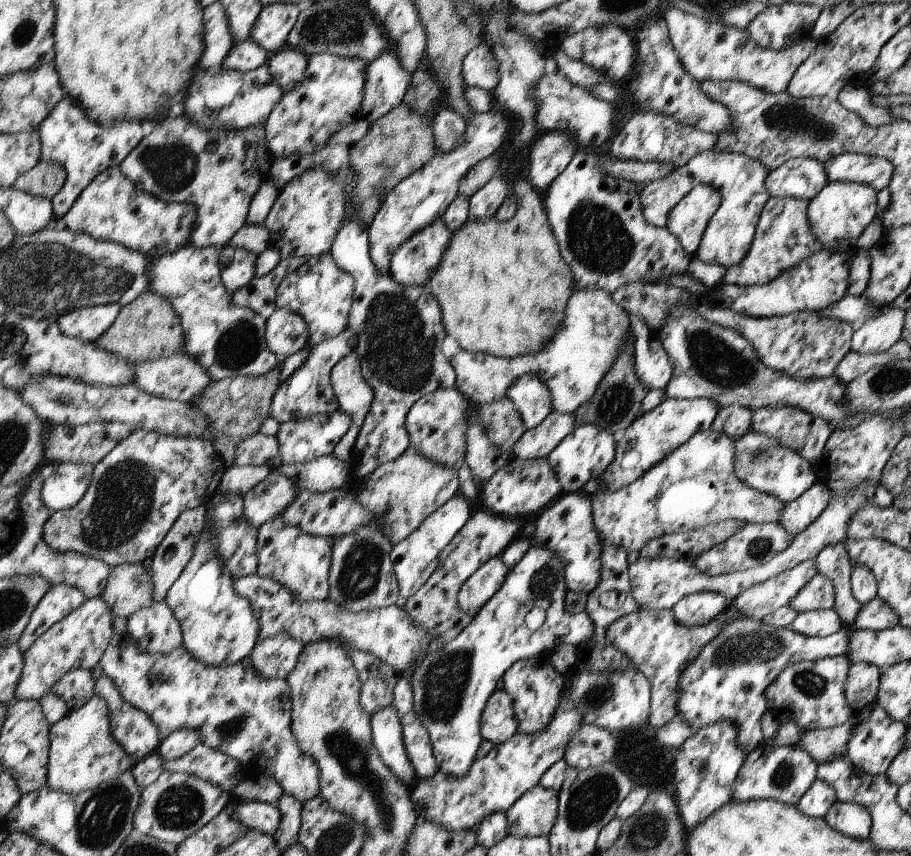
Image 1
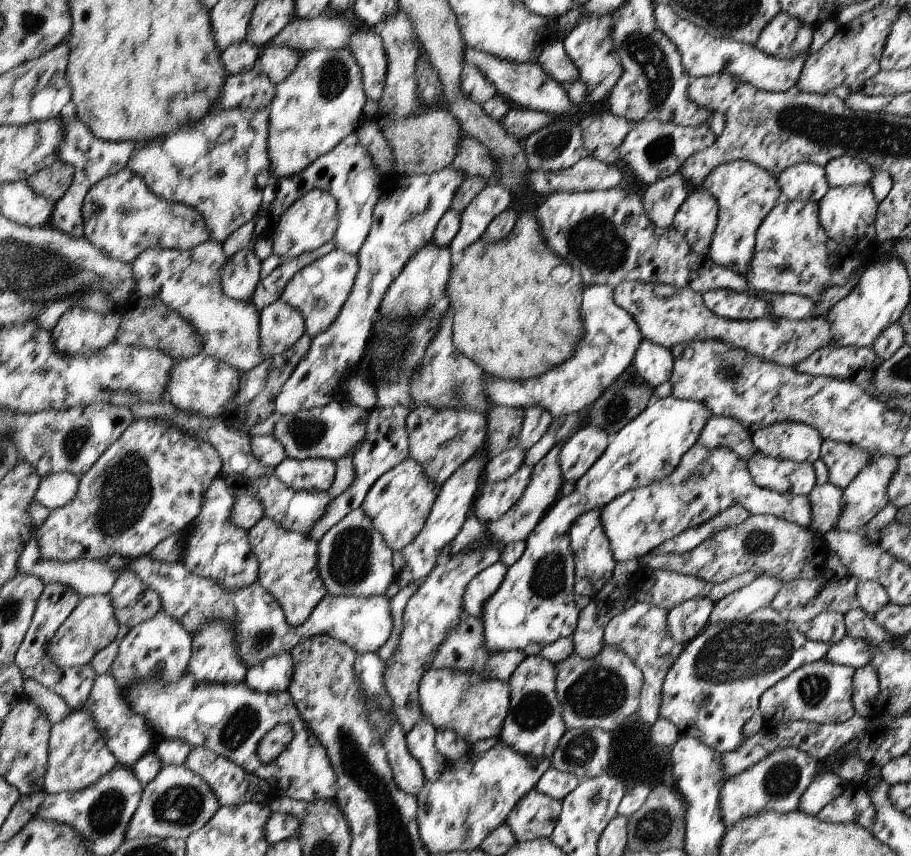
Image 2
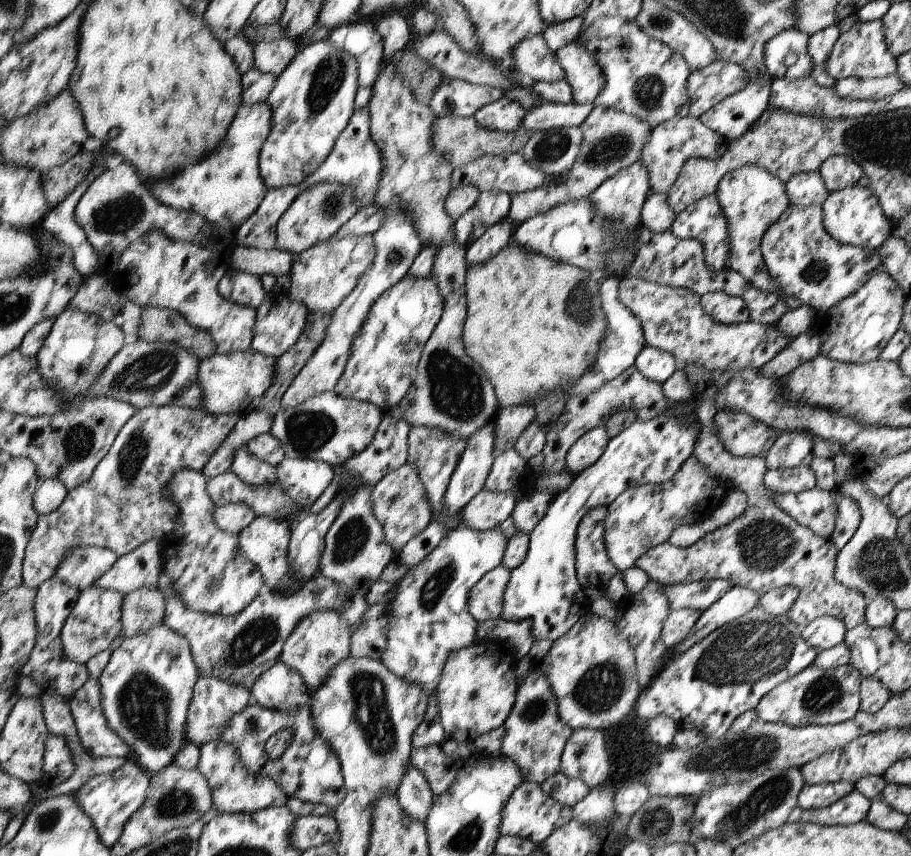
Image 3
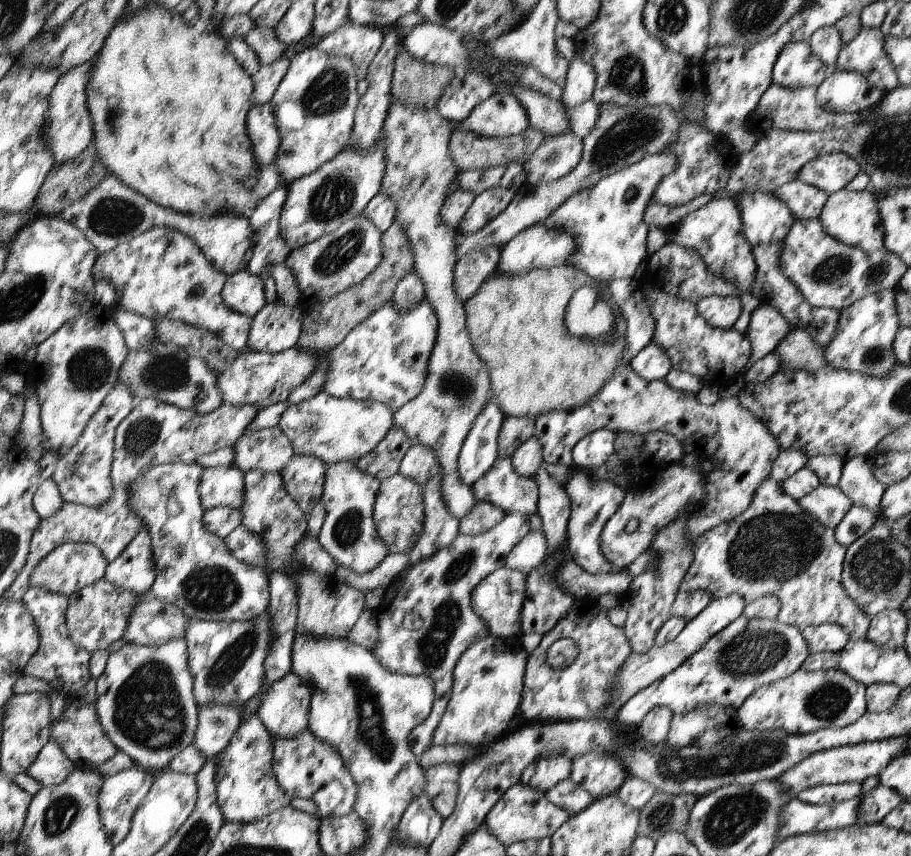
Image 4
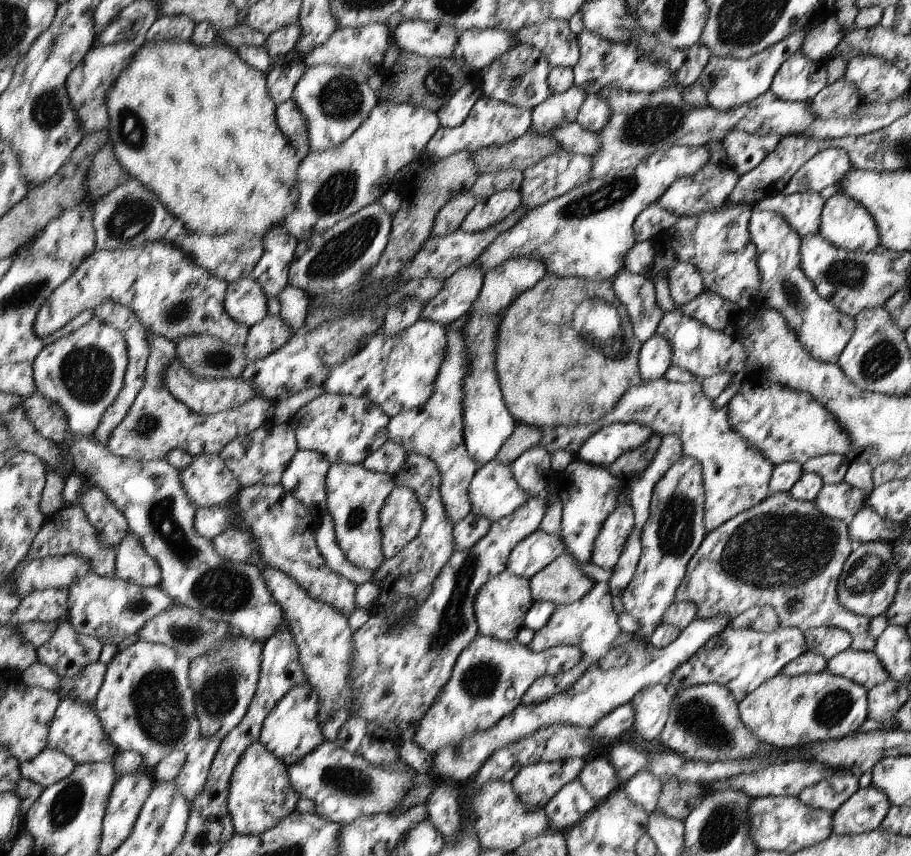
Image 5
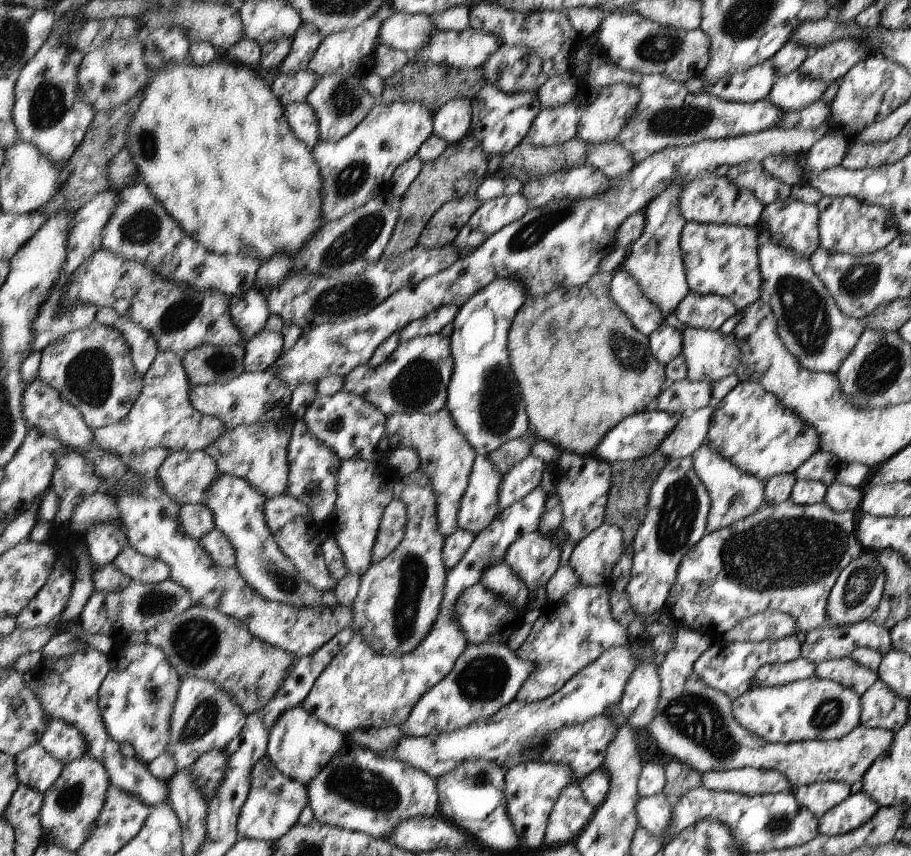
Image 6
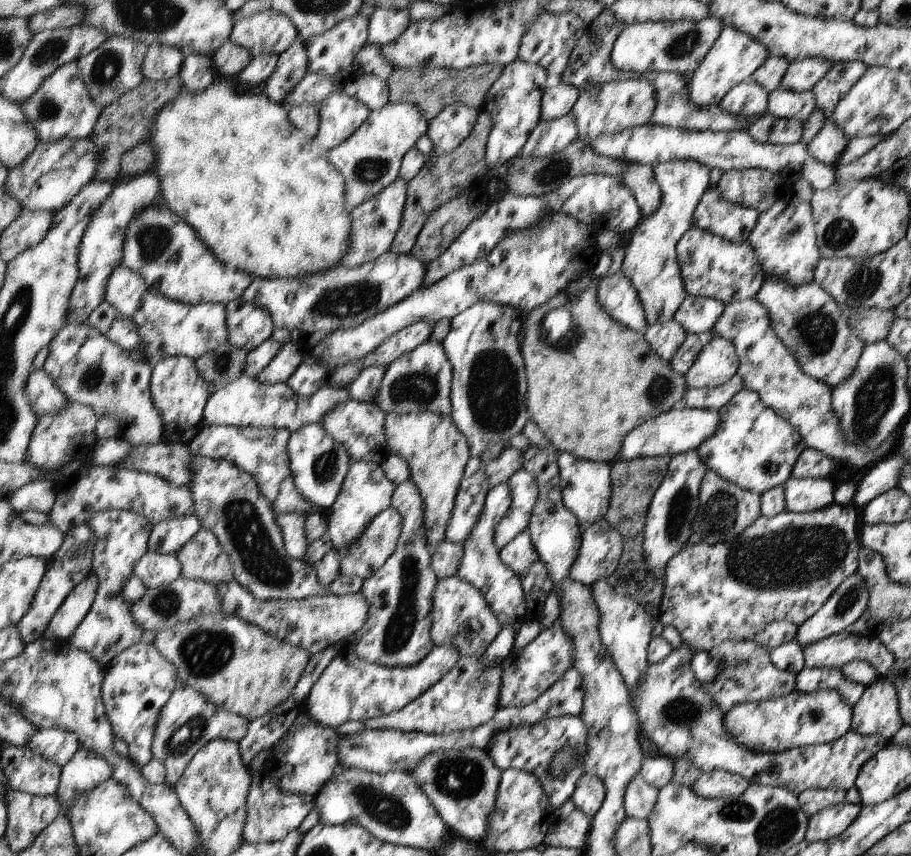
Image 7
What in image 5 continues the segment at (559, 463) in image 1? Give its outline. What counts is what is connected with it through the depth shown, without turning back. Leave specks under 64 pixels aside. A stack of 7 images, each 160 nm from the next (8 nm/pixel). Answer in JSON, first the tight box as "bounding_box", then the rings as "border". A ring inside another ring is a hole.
{"bounding_box":[576,422,652,469],"border":[[[637,422],[604,425],[582,444],[576,457],[608,469],[621,454],[642,446],[652,435],[648,425]]]}

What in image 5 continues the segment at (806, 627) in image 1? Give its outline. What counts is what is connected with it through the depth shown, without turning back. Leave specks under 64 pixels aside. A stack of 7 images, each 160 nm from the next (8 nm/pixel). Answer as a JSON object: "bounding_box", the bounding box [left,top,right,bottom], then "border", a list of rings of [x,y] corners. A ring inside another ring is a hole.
{"bounding_box":[804,627,853,660],"border":[[[818,627],[808,629],[804,633],[808,651],[822,655],[826,660],[850,649],[853,641],[852,635],[848,631],[838,627]]]}

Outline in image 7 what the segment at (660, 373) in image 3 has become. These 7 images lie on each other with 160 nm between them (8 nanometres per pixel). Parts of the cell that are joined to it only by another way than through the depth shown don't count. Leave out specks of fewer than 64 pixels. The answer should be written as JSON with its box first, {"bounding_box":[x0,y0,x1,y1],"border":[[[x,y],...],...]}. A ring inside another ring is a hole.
{"bounding_box":[644,320,685,362],"border":[[[674,320],[668,322],[657,322],[648,326],[644,331],[646,340],[663,359],[670,362],[671,358],[678,352],[684,342],[685,328]]]}

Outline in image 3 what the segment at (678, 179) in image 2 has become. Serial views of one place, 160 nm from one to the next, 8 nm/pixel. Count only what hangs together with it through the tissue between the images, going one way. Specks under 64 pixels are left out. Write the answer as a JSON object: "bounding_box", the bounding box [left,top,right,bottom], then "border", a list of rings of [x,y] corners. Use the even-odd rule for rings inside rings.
{"bounding_box":[641,192,676,232],"border":[[[651,192],[641,213],[641,224],[653,232],[665,232],[670,229],[676,216],[668,204],[668,194]]]}

